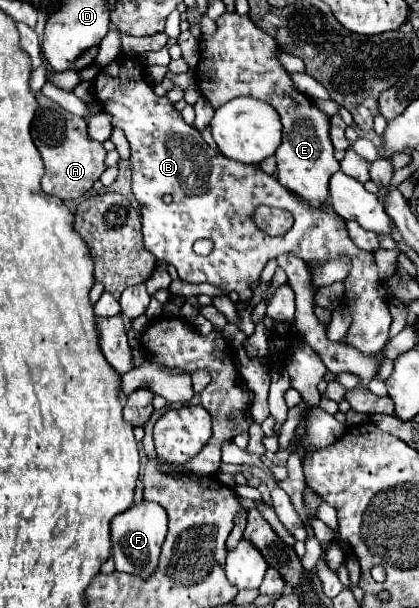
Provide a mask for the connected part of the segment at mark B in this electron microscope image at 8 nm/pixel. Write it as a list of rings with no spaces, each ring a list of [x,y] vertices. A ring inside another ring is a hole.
[[[118,55],[100,69],[94,81],[94,93],[104,111],[112,115],[114,127],[124,129],[130,143],[132,193],[142,217],[144,247],[158,261],[174,265],[178,277],[186,283],[210,283],[226,293],[236,291],[244,303],[250,299],[250,285],[258,281],[272,257],[294,253],[306,265],[322,265],[338,257],[348,257],[350,271],[342,283],[346,293],[352,293],[348,305],[352,325],[346,333],[346,343],[366,357],[374,357],[384,349],[392,323],[388,301],[378,293],[380,277],[374,255],[354,245],[346,231],[346,219],[332,211],[330,205],[310,205],[258,165],[238,163],[214,151],[166,97],[154,95],[140,61]],[[166,193],[174,197],[168,205],[162,201]],[[258,205],[290,211],[294,217],[292,229],[282,237],[264,235],[252,221]],[[196,239],[210,239],[214,243],[212,253],[206,257],[196,255],[192,249]]]

